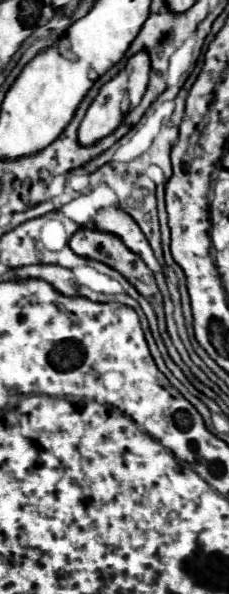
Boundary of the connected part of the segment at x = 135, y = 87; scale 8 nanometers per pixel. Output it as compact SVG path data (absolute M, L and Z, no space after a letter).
M139 52L139 54L135 54L135 56L131 56L131 58L127 60L127 66L125 66L113 80L109 80L107 84L101 86L97 98L95 98L93 104L89 106L85 118L83 118L81 126L79 126L79 134L77 134L79 144L81 144L81 146L93 146L93 144L97 144L101 138L105 138L105 136L109 136L111 132L115 132L117 126L119 126L121 120L123 120L123 112L121 112L121 102L123 102L123 98L129 98L131 106L135 108L135 106L141 102L141 96L145 94L147 80L149 80L149 56L147 56L147 52Z

